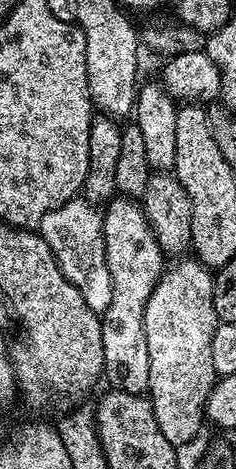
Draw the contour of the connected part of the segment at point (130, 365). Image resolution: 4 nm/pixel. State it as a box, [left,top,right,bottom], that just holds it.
[100,194,163,395]

